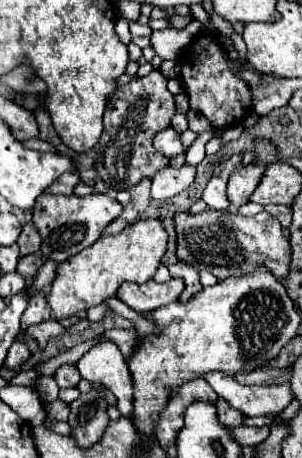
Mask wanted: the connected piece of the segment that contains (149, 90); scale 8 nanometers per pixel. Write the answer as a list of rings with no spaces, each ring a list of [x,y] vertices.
[[[154,68],[148,76],[134,78],[126,86],[120,86],[114,90],[114,94],[108,98],[104,112],[104,132],[100,136],[100,142],[86,154],[74,154],[52,128],[52,120],[46,108],[36,108],[34,116],[40,128],[40,138],[50,142],[60,154],[68,156],[76,168],[76,174],[80,180],[88,186],[92,186],[96,192],[110,192],[110,190],[130,190],[136,186],[142,178],[152,178],[158,170],[168,166],[168,158],[162,156],[152,146],[154,132],[170,126],[170,120],[176,114],[176,102],[174,96],[166,88],[166,76]]]

